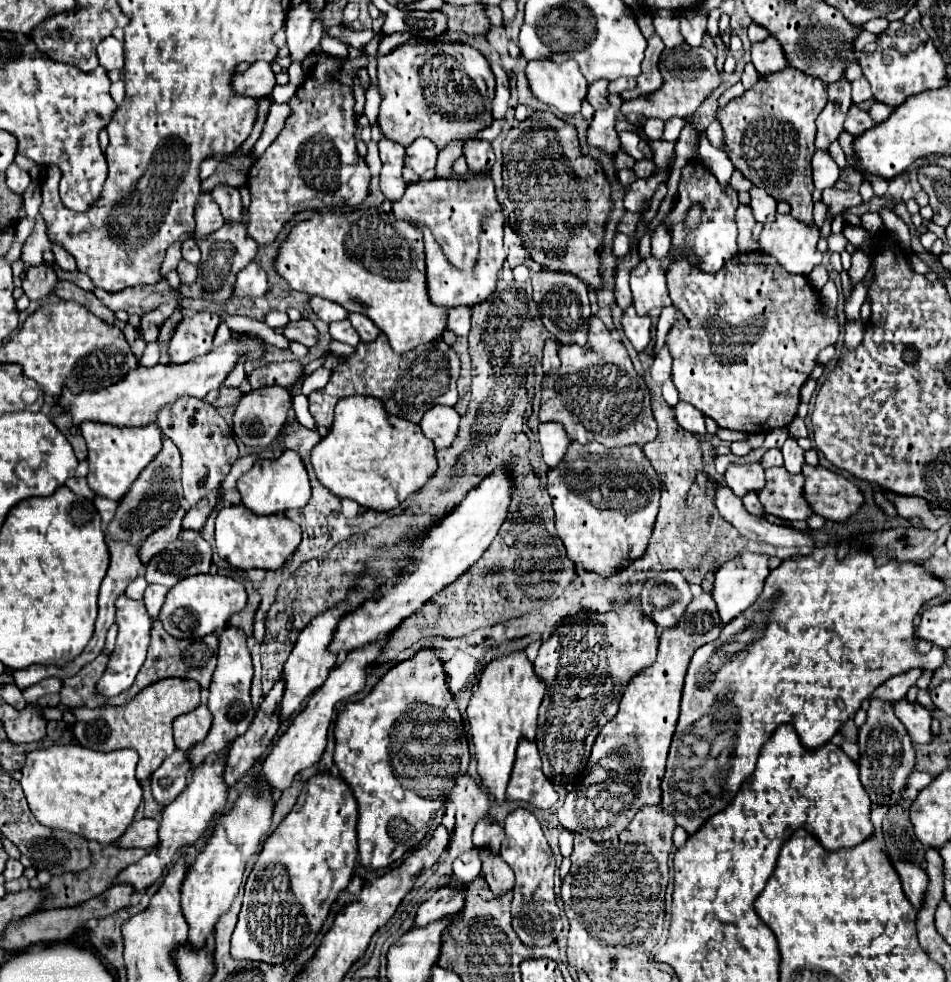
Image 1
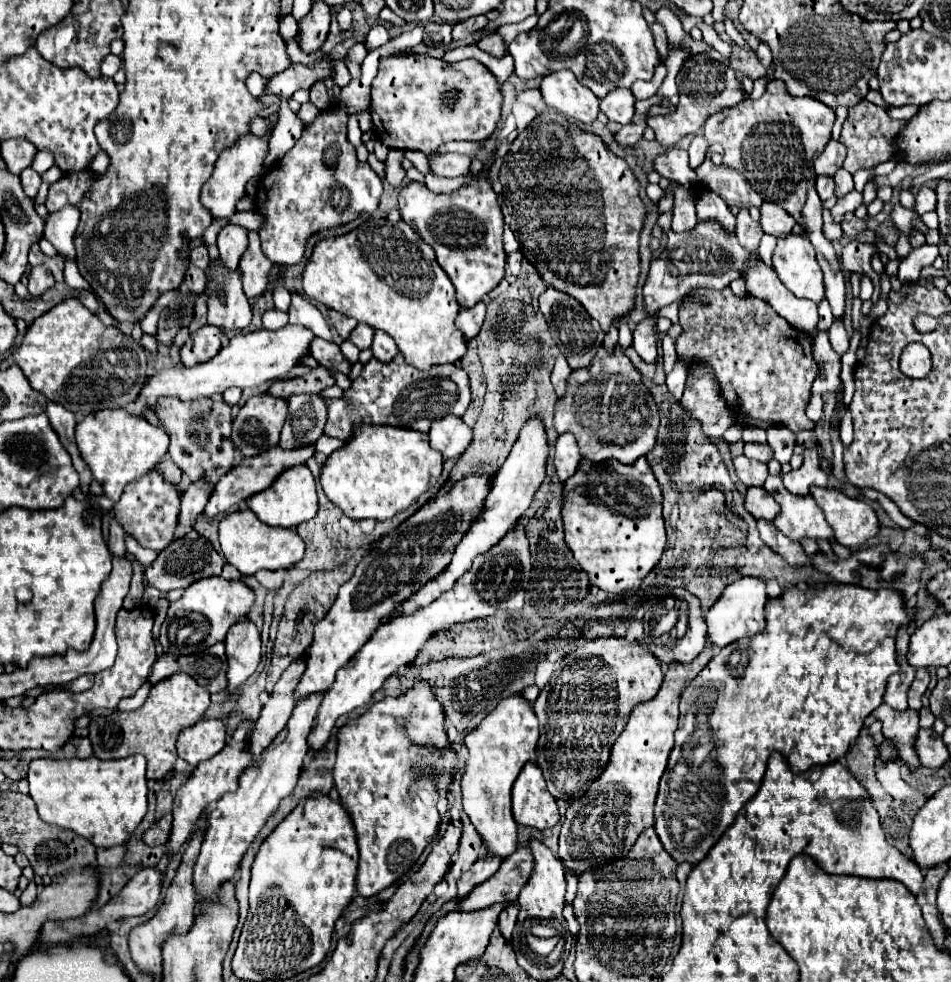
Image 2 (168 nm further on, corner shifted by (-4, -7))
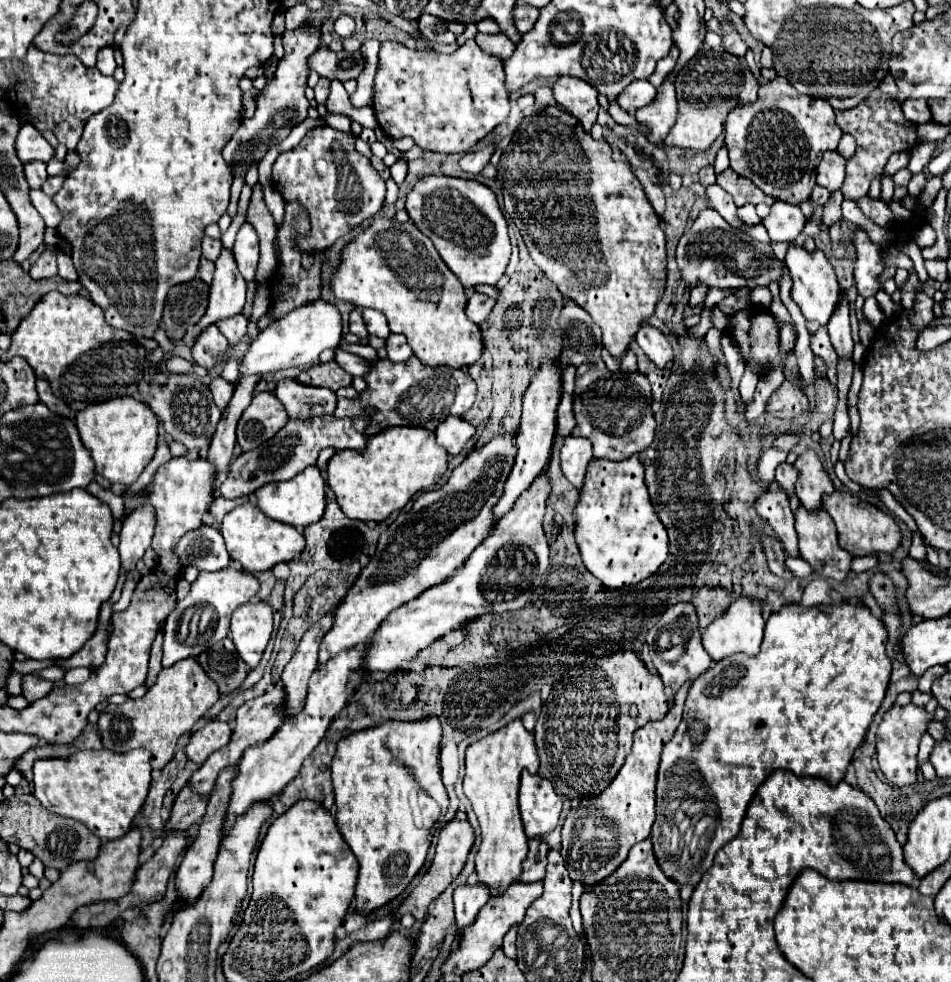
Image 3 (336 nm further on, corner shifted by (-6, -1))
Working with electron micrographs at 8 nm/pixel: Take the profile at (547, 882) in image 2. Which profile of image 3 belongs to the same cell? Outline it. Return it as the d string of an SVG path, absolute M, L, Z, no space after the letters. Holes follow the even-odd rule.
M551 849L547 855L547 875L543 879L543 895L533 901L527 909L527 925L537 923L539 919L551 923L563 923L569 917L571 907L571 879L559 851Z

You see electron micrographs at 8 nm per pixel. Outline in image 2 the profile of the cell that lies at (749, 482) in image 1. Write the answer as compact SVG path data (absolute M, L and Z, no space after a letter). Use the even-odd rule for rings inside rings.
M749 487L745 495L745 509L757 521L769 521L769 523L773 523L779 513L777 501L773 501L773 497L769 497L769 493L765 493L765 489L759 487Z

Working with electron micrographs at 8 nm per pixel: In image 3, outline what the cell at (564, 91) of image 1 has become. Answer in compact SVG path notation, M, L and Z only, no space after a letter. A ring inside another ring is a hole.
M563 75L553 85L553 95L559 105L563 105L569 113L573 113L581 121L585 131L591 129L599 111L599 101L597 101L599 93L595 91L595 87L591 87L583 79Z

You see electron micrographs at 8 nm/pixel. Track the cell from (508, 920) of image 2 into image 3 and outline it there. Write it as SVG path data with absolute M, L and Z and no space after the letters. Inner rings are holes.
M513 925L513 927L507 931L505 939L503 939L503 951L505 951L505 955L511 957L511 959L515 959L515 937L517 937L517 927Z

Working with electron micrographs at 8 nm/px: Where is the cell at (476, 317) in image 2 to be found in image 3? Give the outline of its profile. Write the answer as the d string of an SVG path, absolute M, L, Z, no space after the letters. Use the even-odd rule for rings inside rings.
M473 291L473 293L469 295L469 301L467 301L467 307L465 307L465 313L467 313L467 317L469 317L473 323L481 325L481 323L489 317L493 305L495 305L495 299L491 299L491 297L483 295L483 293Z

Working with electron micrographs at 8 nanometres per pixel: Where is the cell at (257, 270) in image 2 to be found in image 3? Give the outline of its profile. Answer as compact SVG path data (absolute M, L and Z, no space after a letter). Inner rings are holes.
M245 221L241 225L237 239L235 239L235 245L233 245L233 253L235 253L235 261L237 261L237 267L243 275L243 279L247 283L255 281L257 261L259 261L259 237L257 237L251 223Z

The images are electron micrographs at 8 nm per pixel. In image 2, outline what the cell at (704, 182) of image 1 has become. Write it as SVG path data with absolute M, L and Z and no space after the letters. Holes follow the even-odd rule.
M699 191L697 193L697 219L699 221L719 221L731 235L735 233L735 217L729 211L727 203L715 195L713 191Z

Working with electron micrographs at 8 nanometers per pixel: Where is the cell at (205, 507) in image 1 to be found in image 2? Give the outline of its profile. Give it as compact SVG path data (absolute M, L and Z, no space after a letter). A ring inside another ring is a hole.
M275 445L273 449L257 455L257 457L245 457L239 465L235 465L233 471L225 473L225 477L221 477L221 481L217 481L211 497L209 497L209 503L205 507L205 515L207 517L215 517L215 515L221 515L221 513L227 513L233 505L237 505L239 501L243 499L249 499L251 495L267 489L269 485L273 485L273 481L285 471L285 469L291 469L291 467L297 467L297 465L305 465L305 461L309 457L313 457L315 453L315 447L313 445L305 445L305 447L297 447L297 449L281 449L279 445Z

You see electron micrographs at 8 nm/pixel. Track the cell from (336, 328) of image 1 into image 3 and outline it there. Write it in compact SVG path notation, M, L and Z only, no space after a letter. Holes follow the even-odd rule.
M363 309L363 319L365 319L369 335L387 339L389 325L387 325L387 319L383 319L383 315L379 311L375 311L375 309Z

